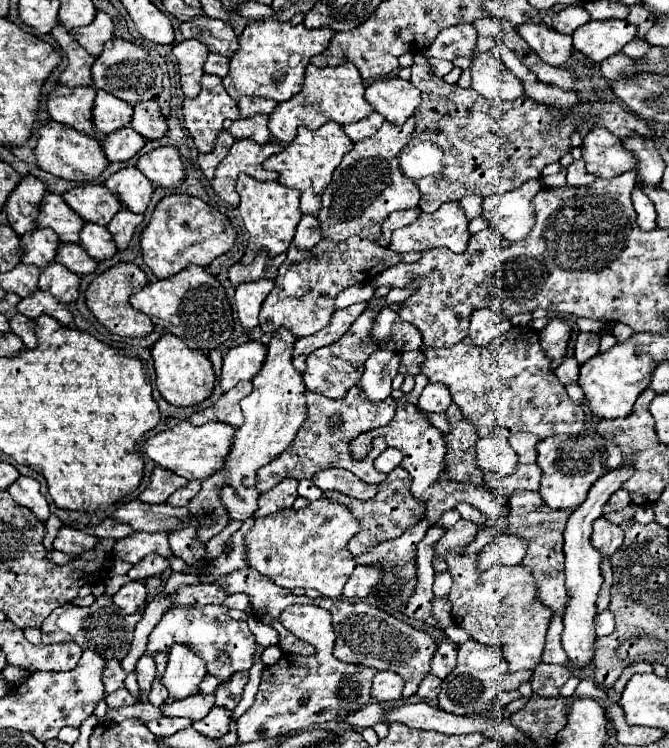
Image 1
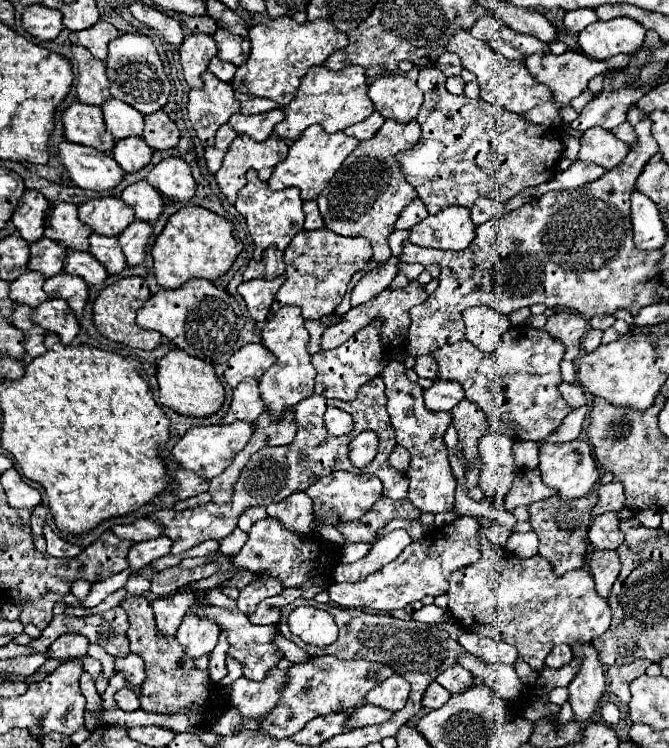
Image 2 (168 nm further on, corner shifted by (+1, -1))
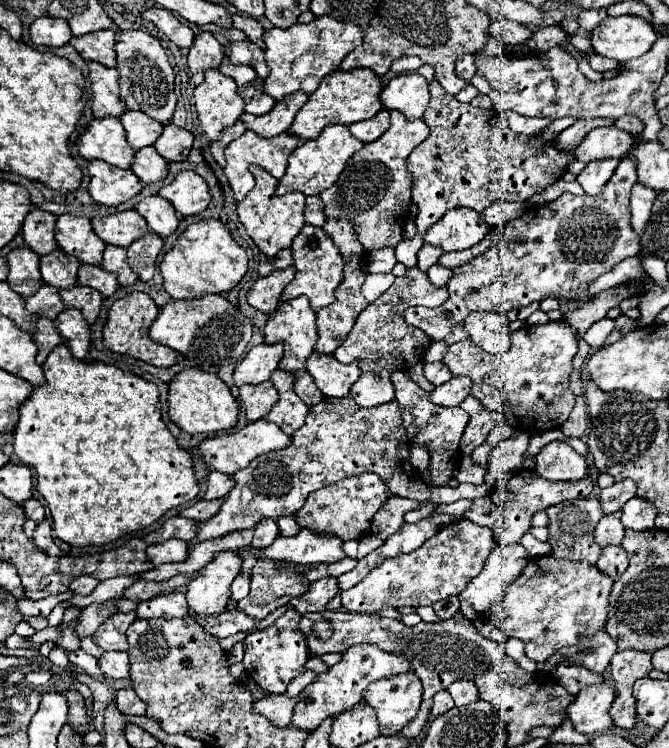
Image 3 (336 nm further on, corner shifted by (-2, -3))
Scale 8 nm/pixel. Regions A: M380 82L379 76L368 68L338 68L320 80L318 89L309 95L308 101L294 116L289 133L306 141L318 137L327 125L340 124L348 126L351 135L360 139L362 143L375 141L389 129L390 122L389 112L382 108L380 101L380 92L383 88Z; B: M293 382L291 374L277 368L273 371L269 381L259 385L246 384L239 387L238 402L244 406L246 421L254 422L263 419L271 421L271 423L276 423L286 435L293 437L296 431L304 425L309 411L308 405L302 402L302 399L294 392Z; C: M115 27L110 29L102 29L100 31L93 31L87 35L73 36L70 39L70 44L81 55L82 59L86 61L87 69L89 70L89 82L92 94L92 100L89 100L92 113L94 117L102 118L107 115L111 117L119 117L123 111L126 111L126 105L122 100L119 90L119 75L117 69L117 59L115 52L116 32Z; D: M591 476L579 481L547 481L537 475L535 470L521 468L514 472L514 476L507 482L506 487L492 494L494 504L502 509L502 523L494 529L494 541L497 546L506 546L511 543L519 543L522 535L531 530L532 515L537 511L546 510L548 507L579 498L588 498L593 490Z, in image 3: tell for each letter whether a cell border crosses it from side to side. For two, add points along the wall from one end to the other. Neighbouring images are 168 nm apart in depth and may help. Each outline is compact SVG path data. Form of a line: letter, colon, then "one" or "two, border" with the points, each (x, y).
A: two, border (382, 109), (372, 116), (352, 122), (348, 126)
B: two, border (269, 380), (277, 392), (277, 398), (271, 405), (265, 418)
C: two, border (86, 62), (95, 60), (114, 68)
D: one

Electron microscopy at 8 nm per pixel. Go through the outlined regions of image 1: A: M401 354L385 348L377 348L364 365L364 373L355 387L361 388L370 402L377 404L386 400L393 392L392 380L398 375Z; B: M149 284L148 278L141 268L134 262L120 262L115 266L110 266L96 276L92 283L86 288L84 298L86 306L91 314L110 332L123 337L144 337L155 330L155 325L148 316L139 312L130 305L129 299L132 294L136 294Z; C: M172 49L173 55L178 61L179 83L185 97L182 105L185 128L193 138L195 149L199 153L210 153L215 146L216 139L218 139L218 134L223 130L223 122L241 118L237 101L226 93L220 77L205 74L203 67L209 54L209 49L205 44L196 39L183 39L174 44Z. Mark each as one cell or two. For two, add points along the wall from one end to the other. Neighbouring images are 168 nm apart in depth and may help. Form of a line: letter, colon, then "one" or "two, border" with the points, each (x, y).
A: one
B: one
C: two, border (204, 73), (200, 78), (199, 92), (193, 97), (185, 98)

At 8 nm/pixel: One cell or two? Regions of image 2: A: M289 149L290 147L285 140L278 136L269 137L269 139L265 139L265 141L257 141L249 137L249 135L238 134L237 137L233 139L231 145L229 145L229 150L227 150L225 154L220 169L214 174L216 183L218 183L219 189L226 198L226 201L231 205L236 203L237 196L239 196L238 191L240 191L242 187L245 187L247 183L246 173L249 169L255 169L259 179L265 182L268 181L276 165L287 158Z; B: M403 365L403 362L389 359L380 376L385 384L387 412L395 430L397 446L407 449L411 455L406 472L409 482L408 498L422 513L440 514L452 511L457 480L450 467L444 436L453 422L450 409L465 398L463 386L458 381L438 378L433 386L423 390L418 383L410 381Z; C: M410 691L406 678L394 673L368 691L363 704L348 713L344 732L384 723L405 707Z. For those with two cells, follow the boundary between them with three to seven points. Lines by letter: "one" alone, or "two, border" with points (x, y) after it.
A: one
B: two, border (424, 390), (423, 401), (429, 409), (449, 411)
C: two, border (364, 702), (370, 702), (392, 713)

